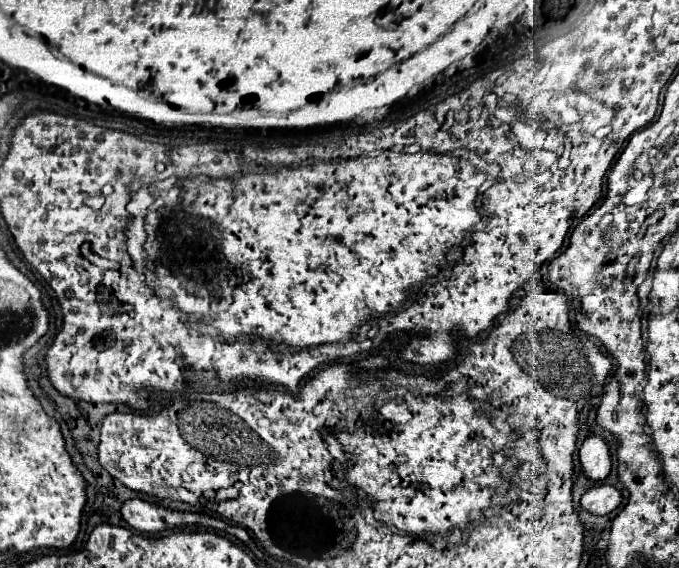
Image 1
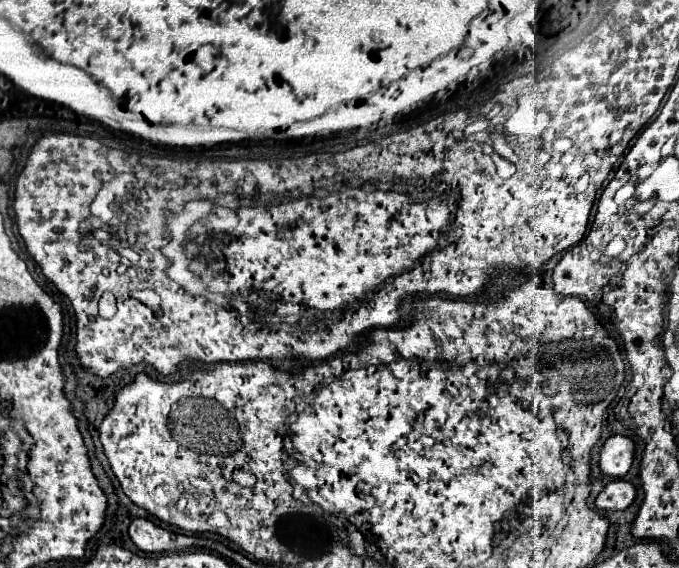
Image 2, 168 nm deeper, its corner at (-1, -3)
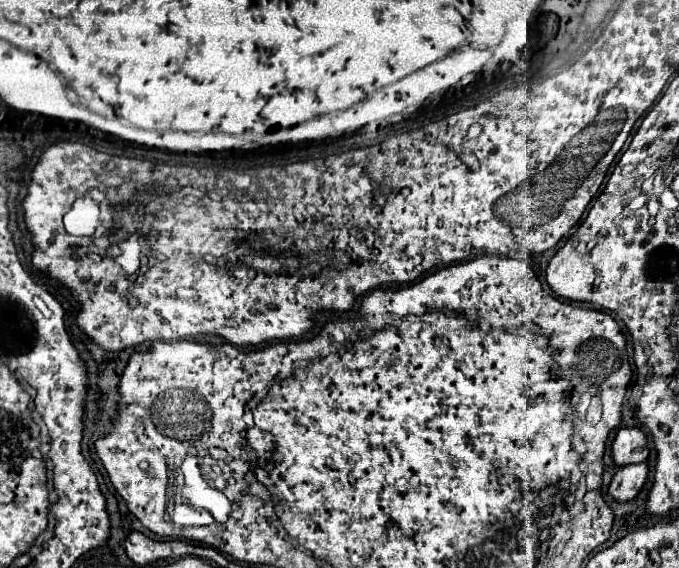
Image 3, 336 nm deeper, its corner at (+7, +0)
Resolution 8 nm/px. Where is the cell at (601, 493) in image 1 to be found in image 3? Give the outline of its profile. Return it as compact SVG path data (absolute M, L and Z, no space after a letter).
M644 462L620 468L608 486L608 496L614 498L616 502L632 500L644 486L646 476L648 476L648 466Z

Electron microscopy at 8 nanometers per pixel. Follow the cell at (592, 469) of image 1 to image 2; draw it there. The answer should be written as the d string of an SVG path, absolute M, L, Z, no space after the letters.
M626 435L610 437L600 451L600 469L604 475L624 477L634 463L636 443Z

